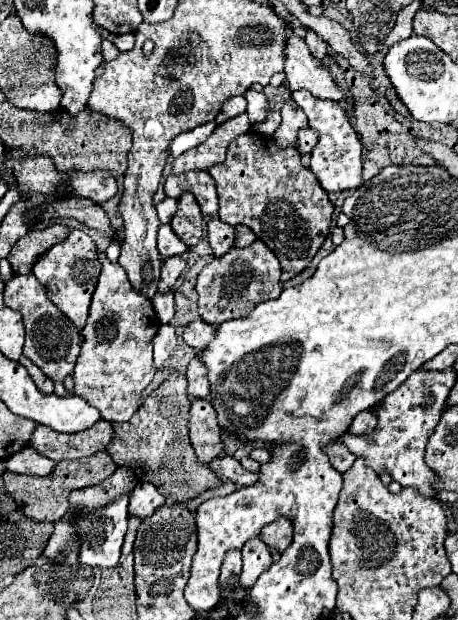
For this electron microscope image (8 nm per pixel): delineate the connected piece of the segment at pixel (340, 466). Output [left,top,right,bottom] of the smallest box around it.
[328,442,356,474]

